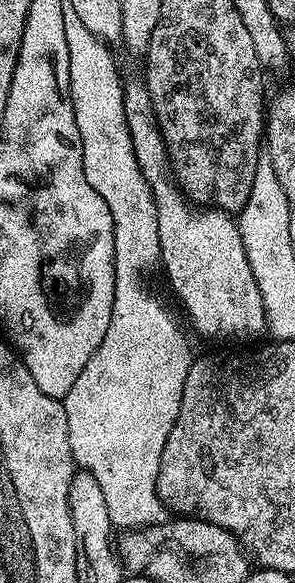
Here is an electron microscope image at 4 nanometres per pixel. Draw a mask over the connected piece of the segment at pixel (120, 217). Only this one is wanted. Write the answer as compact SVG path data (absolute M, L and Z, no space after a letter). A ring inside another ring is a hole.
M76 16L66 17L65 23L67 24L67 50L71 52L69 95L73 101L75 120L79 124L79 132L81 133L85 175L87 176L87 182L91 184L91 188L95 188L95 192L99 192L99 196L103 196L103 200L107 206L111 208L113 227L115 228L116 258L113 319L107 328L107 336L103 336L103 344L99 344L95 356L91 356L91 360L87 360L87 368L83 368L79 380L75 380L71 392L67 392L67 396L63 400L63 405L67 412L67 432L71 440L71 452L73 453L74 463L91 476L95 476L95 480L99 480L99 486L103 488L103 496L107 499L107 508L111 512L111 520L113 521L114 527L140 528L143 526L153 526L157 522L166 521L167 518L161 497L157 494L157 477L159 476L159 466L161 464L161 457L163 456L163 444L167 444L167 436L179 416L181 401L183 400L183 390L187 384L187 376L189 375L191 353L189 354L189 342L185 339L184 332L177 327L177 322L169 315L168 308L148 290L149 282L145 279L145 270L151 269L153 265L156 267L161 257L161 249L159 248L159 216L157 215L151 188L147 184L147 180L143 176L143 172L137 163L135 148L133 147L132 138L127 128L127 116L125 115L125 108L123 106L123 92L125 91L123 74L117 71L117 62L113 59L112 52L109 51L112 50L110 43L103 41L95 32L91 32L91 28L87 28L87 24L83 24L83 20Z

